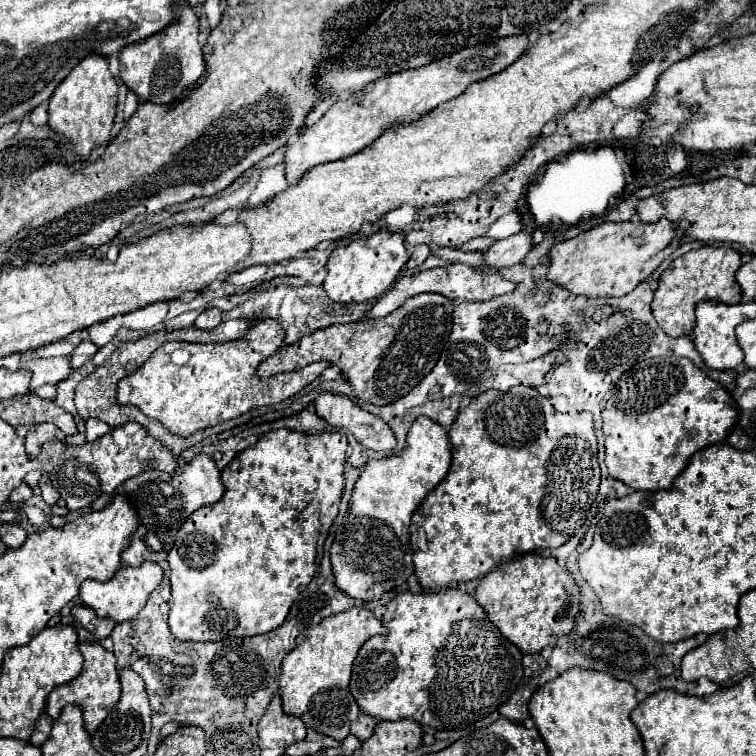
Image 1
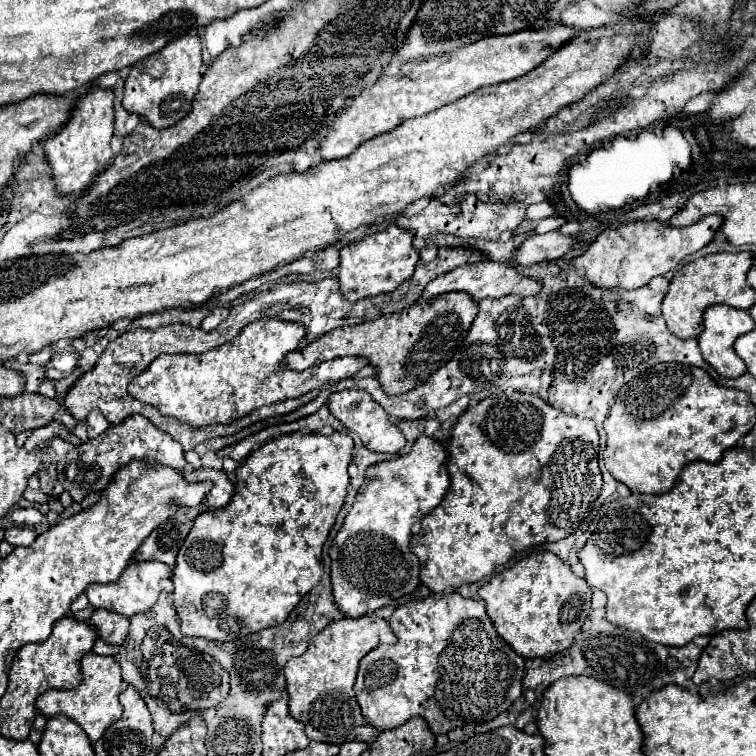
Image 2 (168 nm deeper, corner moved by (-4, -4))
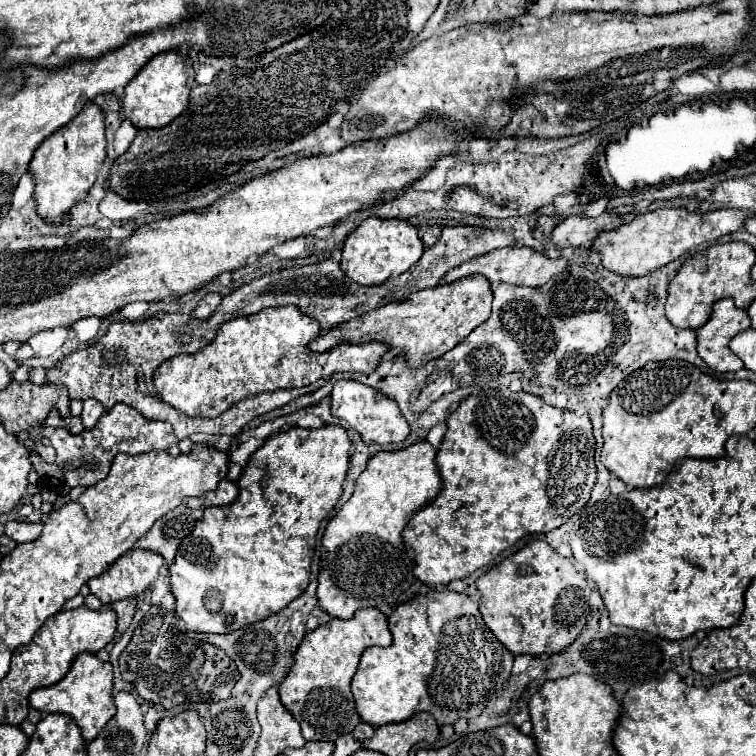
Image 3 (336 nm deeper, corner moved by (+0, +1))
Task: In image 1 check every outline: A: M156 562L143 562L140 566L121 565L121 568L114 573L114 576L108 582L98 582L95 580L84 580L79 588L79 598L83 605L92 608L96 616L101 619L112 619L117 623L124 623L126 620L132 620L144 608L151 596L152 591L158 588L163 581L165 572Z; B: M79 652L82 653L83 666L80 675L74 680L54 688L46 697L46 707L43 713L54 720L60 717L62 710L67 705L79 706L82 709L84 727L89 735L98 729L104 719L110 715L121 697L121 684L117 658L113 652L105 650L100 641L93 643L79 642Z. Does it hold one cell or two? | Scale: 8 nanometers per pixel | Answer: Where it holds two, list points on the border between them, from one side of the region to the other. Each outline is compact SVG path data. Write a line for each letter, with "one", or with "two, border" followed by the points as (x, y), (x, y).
A: one
B: one

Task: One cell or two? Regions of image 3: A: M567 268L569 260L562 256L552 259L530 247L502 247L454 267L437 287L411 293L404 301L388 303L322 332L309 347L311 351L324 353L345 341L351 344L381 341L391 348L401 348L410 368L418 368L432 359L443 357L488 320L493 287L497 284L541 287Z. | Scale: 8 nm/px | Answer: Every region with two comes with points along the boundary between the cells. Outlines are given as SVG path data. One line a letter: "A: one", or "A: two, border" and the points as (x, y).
A: two, border (441, 284), (451, 282), (463, 276), (482, 274), (492, 287)

